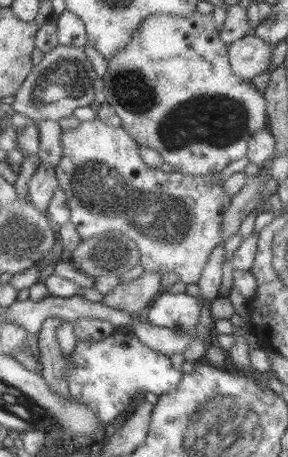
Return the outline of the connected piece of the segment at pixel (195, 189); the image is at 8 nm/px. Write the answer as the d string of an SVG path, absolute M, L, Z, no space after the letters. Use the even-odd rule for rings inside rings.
M97 116L92 121L83 121L78 129L65 131L63 144L64 155L57 165L57 176L68 196L71 222L80 240L109 232L123 233L138 244L144 273L176 273L183 283L198 285L212 253L224 243L225 213L229 211L234 196L226 193L223 184L215 182L220 172L197 176L154 169L144 161L140 142L128 130L123 126L112 127Z

